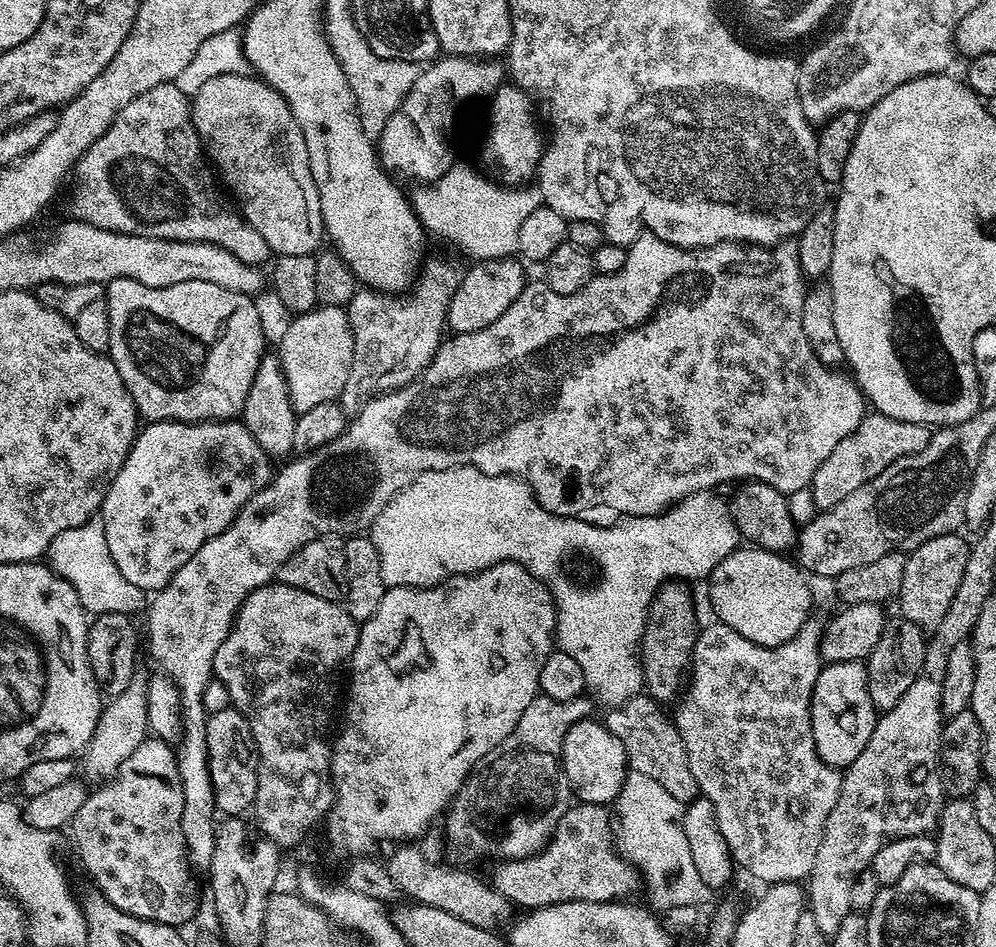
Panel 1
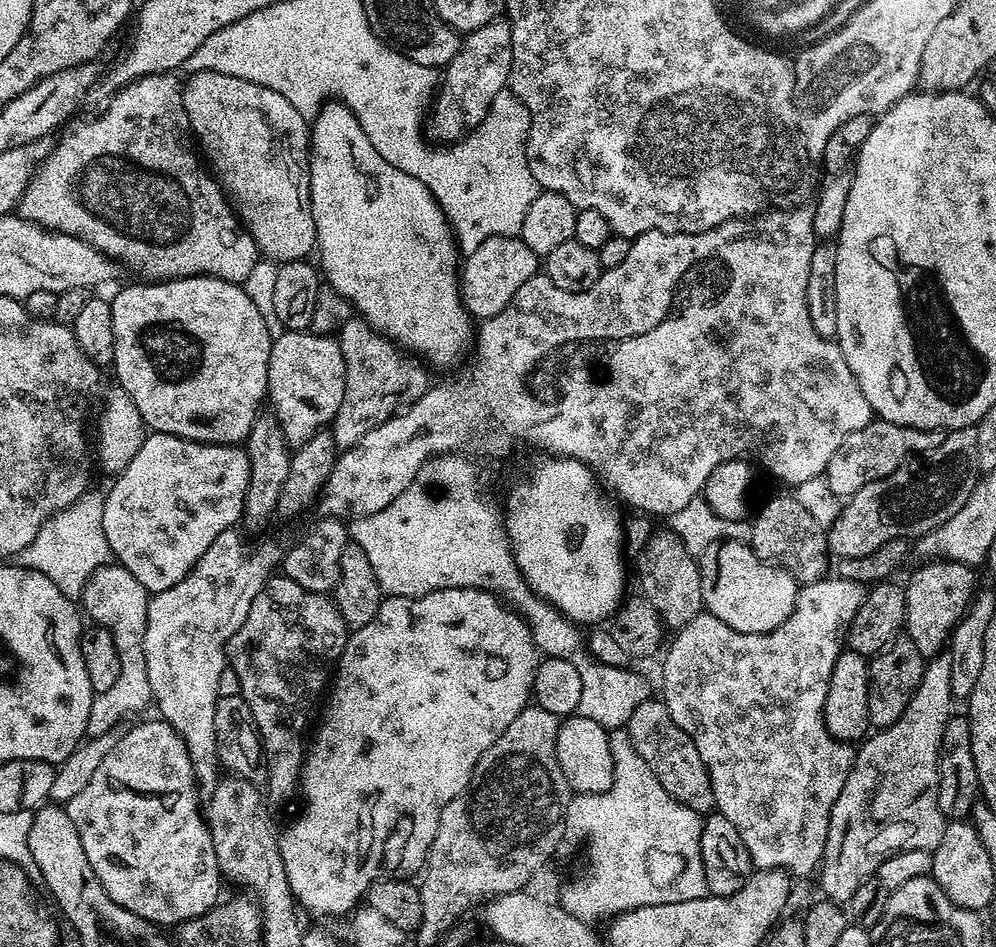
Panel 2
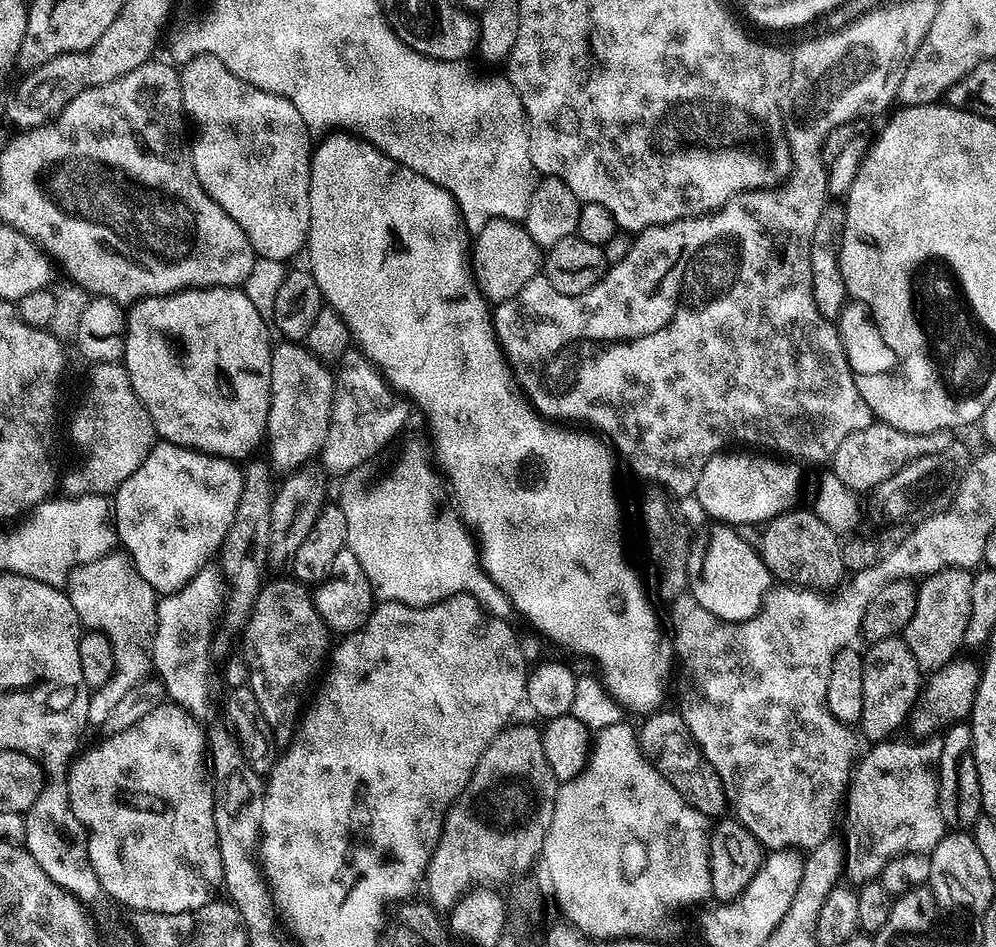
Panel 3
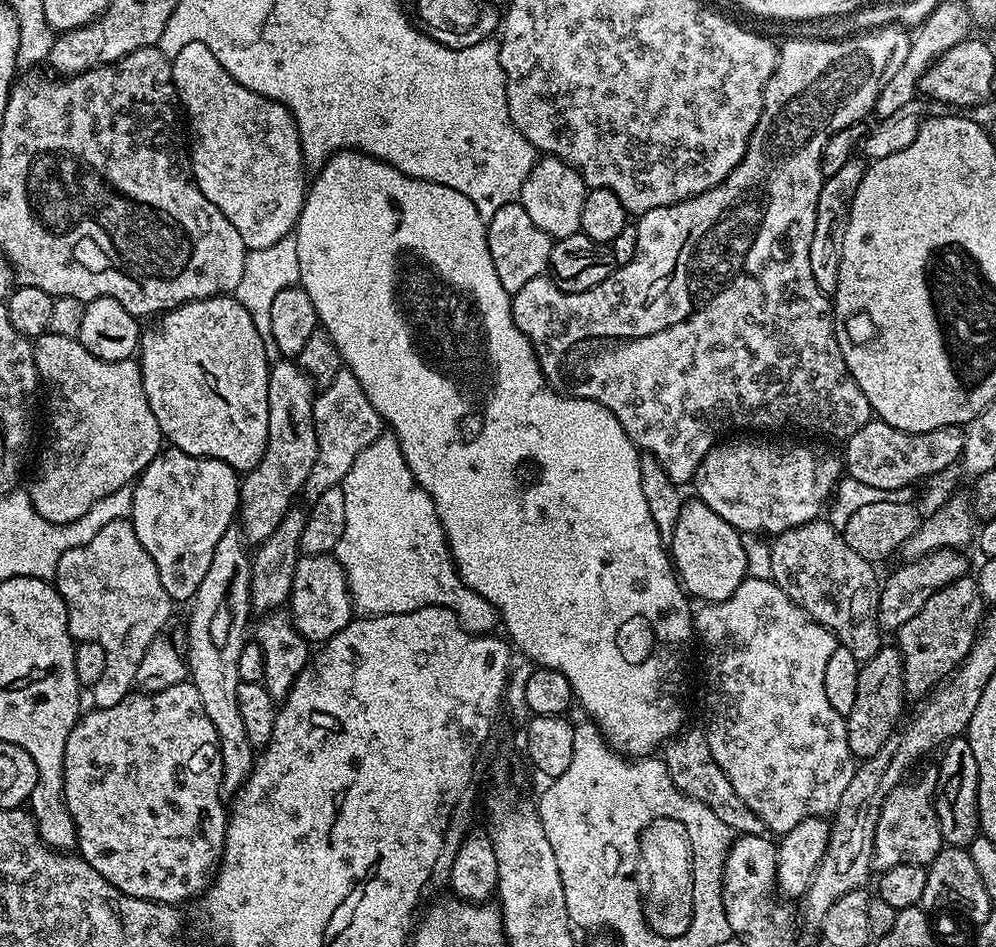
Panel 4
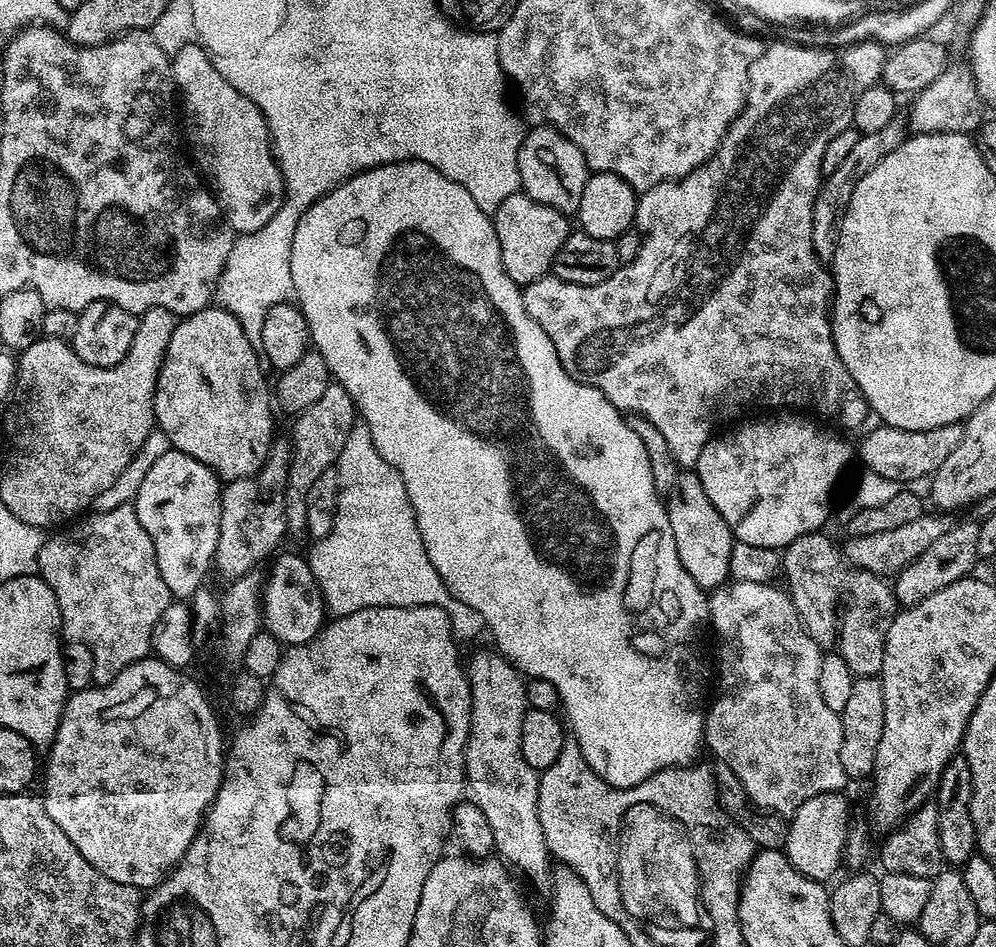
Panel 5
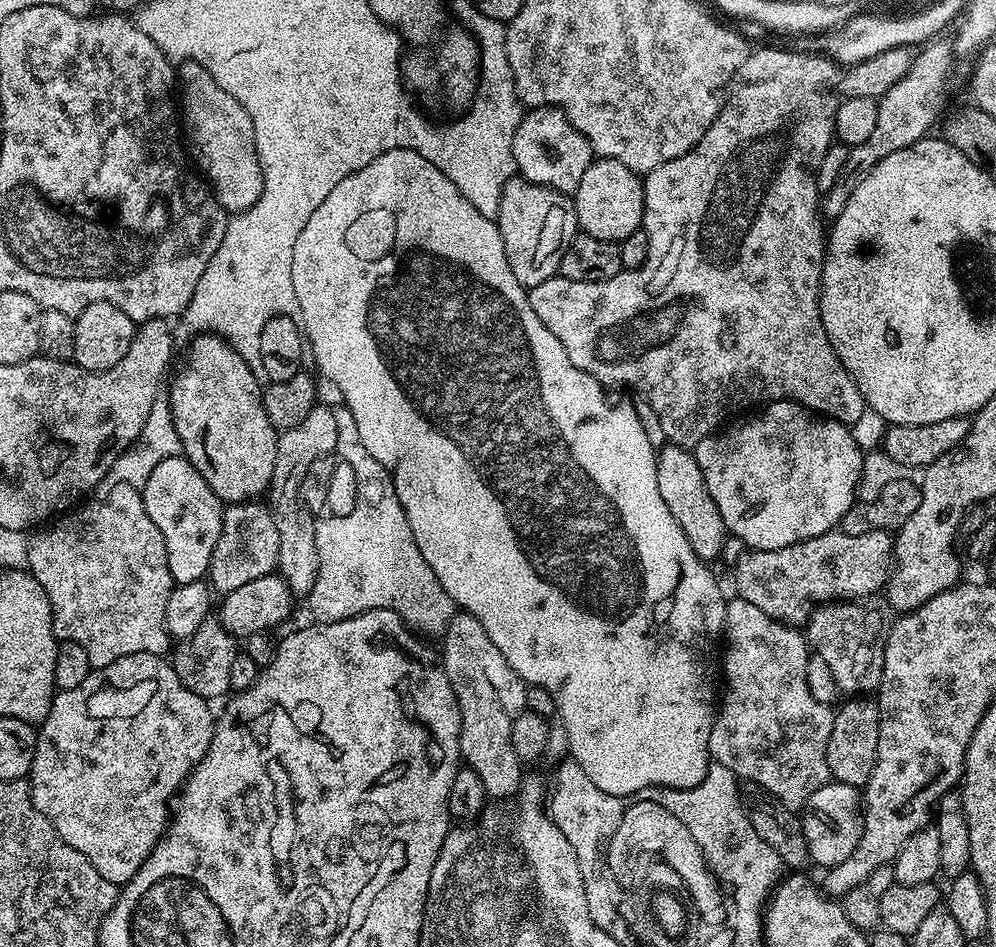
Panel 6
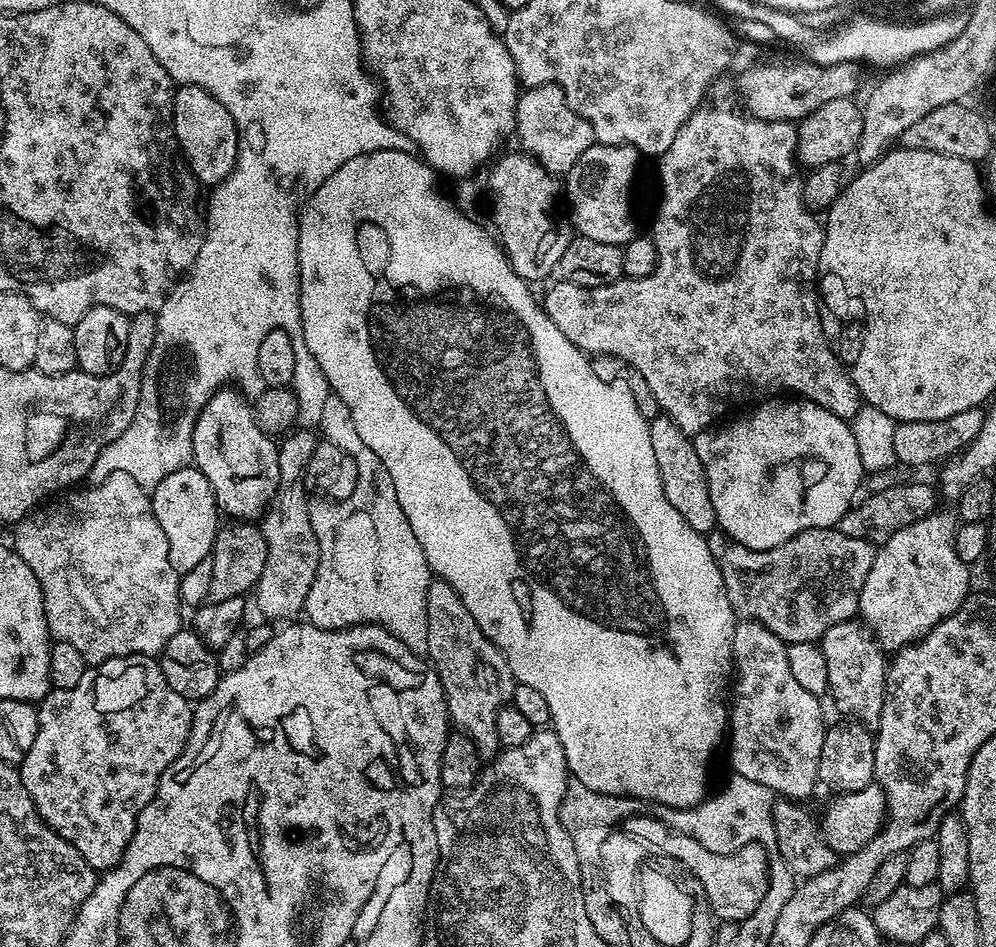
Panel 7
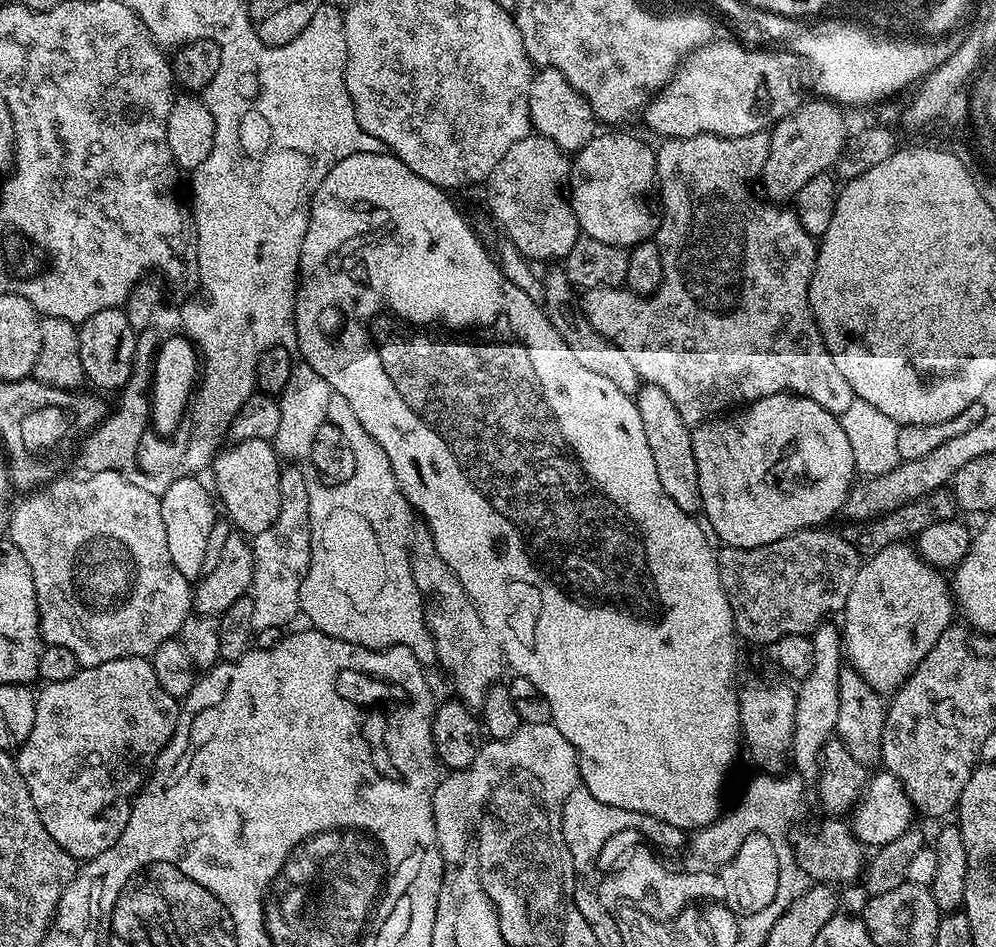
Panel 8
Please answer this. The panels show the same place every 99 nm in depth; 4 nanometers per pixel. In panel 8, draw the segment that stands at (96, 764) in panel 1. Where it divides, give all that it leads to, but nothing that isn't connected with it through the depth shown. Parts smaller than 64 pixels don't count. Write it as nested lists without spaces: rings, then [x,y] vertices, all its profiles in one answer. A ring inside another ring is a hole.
[[[116,472],[95,474],[84,481],[56,478],[25,496],[12,512],[8,532],[34,578],[45,645],[66,646],[66,650],[74,650],[81,668],[93,668],[118,658],[151,657],[155,648],[179,633],[193,611],[193,585],[170,562],[160,497],[146,493]]]

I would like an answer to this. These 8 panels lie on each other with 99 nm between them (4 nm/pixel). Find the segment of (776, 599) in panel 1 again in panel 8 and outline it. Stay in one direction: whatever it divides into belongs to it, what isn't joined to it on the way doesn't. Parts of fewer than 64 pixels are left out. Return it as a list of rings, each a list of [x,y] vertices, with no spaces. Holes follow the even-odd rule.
[[[645,383],[634,399],[638,406],[638,414],[642,418],[642,426],[646,430],[646,442],[650,442],[650,455],[654,457],[654,466],[658,469],[658,482],[662,482],[662,490],[670,494],[670,499],[674,501],[674,506],[678,506],[678,510],[699,513],[701,507],[698,462],[694,462],[692,428],[686,422],[682,422],[682,414],[674,410],[674,402],[670,402],[666,390]]]

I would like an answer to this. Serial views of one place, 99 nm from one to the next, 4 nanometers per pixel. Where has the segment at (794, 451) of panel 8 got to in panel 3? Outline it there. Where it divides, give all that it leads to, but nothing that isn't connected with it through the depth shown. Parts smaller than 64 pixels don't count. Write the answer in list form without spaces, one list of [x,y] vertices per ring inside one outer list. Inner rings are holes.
[[[725,450],[717,452],[716,455],[708,459],[706,466],[702,466],[702,474],[698,478],[694,493],[694,500],[700,503],[701,510],[706,515],[712,516],[708,518],[729,526],[739,526],[742,523],[760,526],[774,519],[775,516],[789,511],[795,505],[792,503],[795,502],[796,495],[800,492],[801,465],[788,458],[771,460],[768,456],[771,455],[757,454],[752,450]]]

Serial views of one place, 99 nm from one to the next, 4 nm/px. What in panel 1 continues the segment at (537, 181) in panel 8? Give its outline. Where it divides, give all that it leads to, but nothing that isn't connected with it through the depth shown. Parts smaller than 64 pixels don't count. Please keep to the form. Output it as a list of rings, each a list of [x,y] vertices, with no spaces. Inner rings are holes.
[[[516,258],[482,260],[471,266],[472,269],[464,272],[458,290],[454,290],[454,298],[450,298],[447,327],[456,334],[482,330],[486,326],[490,326],[490,322],[494,322],[494,318],[502,318],[502,314],[506,314],[506,310],[510,310],[510,306],[518,298],[518,294],[522,294],[526,283],[523,268],[525,265]]]

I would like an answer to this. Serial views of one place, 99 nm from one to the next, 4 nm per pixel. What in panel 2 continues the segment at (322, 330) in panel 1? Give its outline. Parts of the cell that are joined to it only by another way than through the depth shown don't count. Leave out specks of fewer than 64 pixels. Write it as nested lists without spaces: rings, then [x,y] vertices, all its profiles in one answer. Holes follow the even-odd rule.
[[[287,330],[281,331],[272,341],[272,349],[270,350],[270,366],[268,367],[268,394],[267,399],[272,400],[270,405],[271,411],[278,418],[278,422],[282,426],[282,434],[286,434],[289,445],[299,446],[304,444],[310,438],[314,438],[314,434],[318,431],[327,429],[332,423],[332,419],[338,414],[338,406],[342,406],[342,394],[346,390],[346,362],[344,361],[344,355],[340,349],[339,339],[332,334],[321,334],[319,332],[313,332],[311,330],[305,330],[303,332],[290,332]]]

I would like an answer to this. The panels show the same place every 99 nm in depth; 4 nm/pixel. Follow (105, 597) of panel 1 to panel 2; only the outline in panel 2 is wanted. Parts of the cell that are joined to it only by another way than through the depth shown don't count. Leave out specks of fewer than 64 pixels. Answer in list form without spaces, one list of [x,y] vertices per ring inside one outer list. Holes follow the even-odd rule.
[[[89,490],[69,508],[52,515],[42,526],[42,530],[38,530],[30,546],[18,553],[19,563],[23,567],[46,574],[46,578],[50,578],[50,582],[54,582],[54,586],[58,586],[62,594],[73,598],[83,597],[86,582],[92,577],[94,570],[113,559],[110,546],[106,542],[106,530],[102,530],[104,498],[103,491]]]

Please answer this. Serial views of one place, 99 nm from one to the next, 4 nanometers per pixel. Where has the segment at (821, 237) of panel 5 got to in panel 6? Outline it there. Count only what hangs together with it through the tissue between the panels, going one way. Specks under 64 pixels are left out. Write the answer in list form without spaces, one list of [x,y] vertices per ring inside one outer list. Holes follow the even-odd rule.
[[[937,38],[921,47],[915,53],[910,70],[906,78],[898,78],[890,90],[881,96],[878,101],[878,119],[874,125],[874,131],[866,142],[851,145],[846,166],[843,174],[834,182],[830,191],[822,196],[822,216],[825,221],[831,222],[846,210],[846,202],[850,202],[850,194],[862,182],[862,178],[882,158],[894,154],[894,150],[902,150],[914,142],[925,139],[932,128],[932,123],[936,120],[936,115],[940,112],[940,107],[944,104],[944,95],[948,92],[948,79],[952,76],[952,58],[954,59],[954,48],[948,44],[944,38]]]

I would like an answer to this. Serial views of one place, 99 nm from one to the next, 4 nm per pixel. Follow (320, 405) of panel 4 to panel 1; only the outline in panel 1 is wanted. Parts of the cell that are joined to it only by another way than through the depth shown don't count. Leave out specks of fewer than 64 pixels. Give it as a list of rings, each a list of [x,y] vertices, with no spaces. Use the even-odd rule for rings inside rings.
[[[431,256],[421,263],[416,279],[403,294],[358,290],[350,298],[346,311],[354,338],[354,362],[338,401],[345,412],[359,413],[375,396],[385,396],[387,392],[413,384],[440,349],[450,298],[454,298],[454,290],[458,290],[464,272],[458,265],[448,264],[444,256]]]

